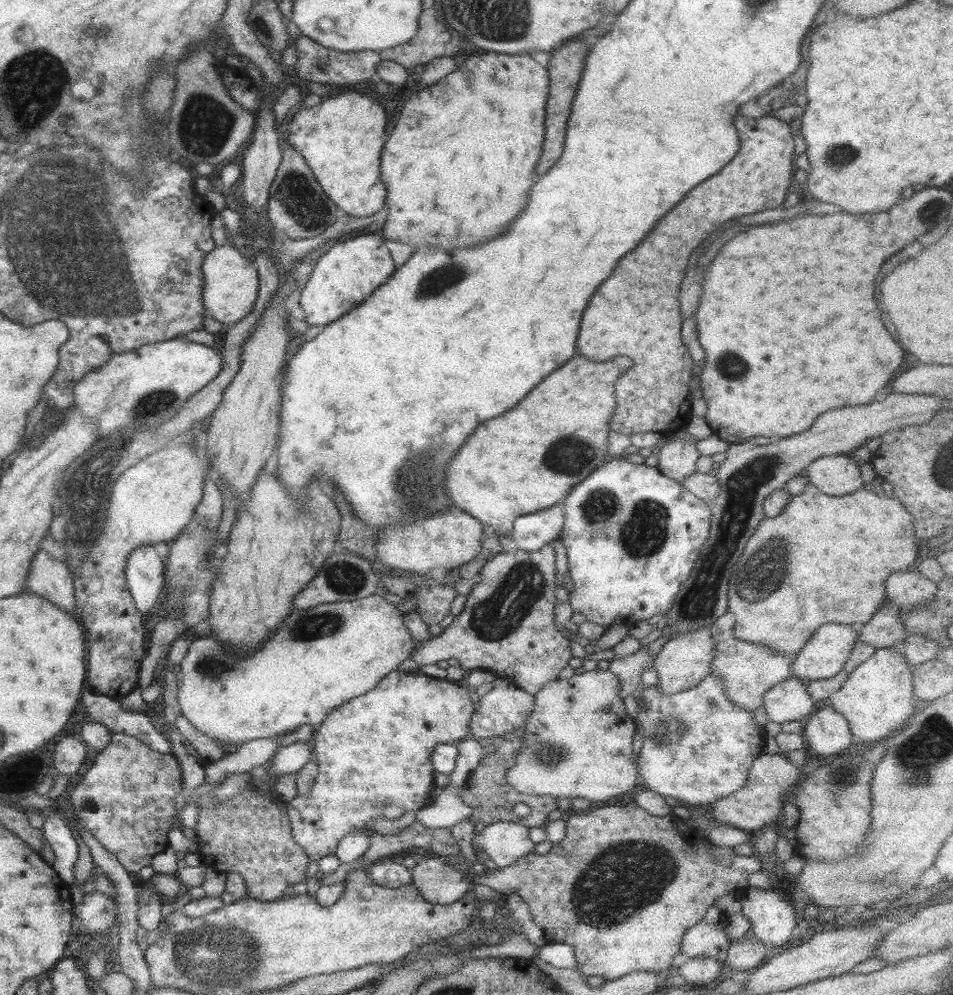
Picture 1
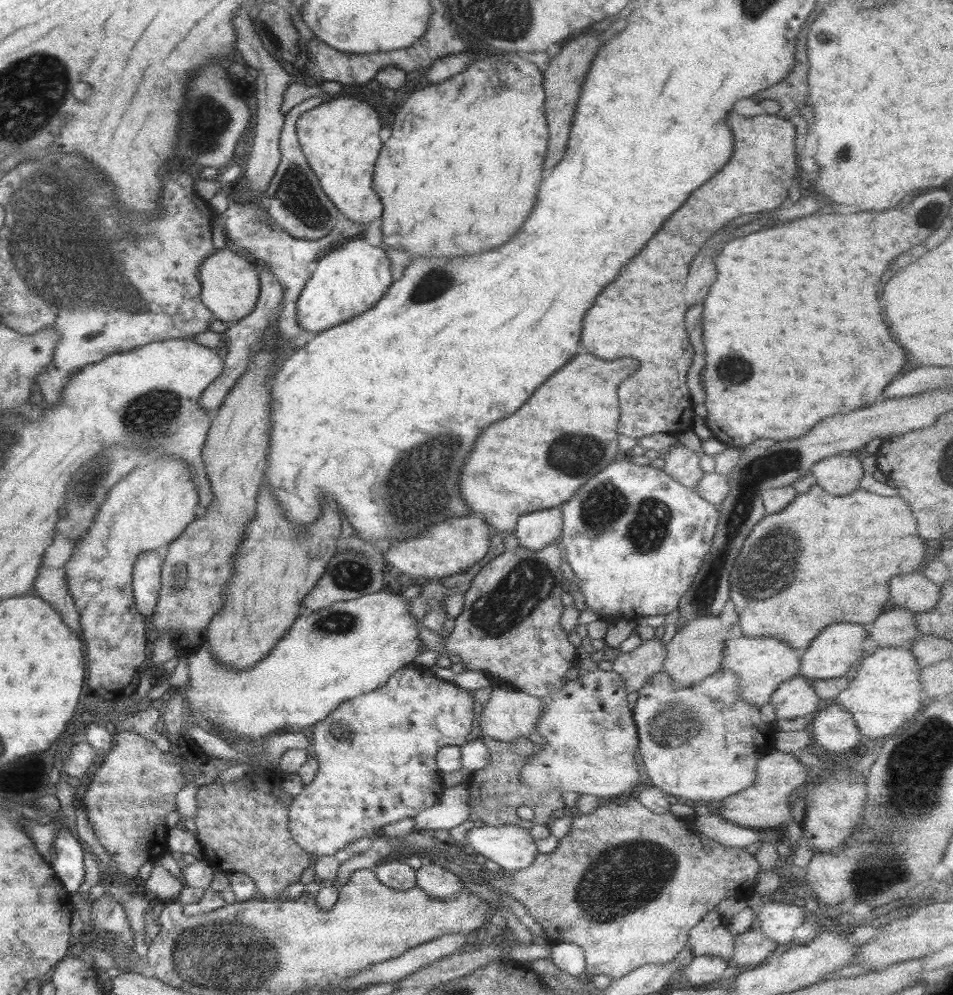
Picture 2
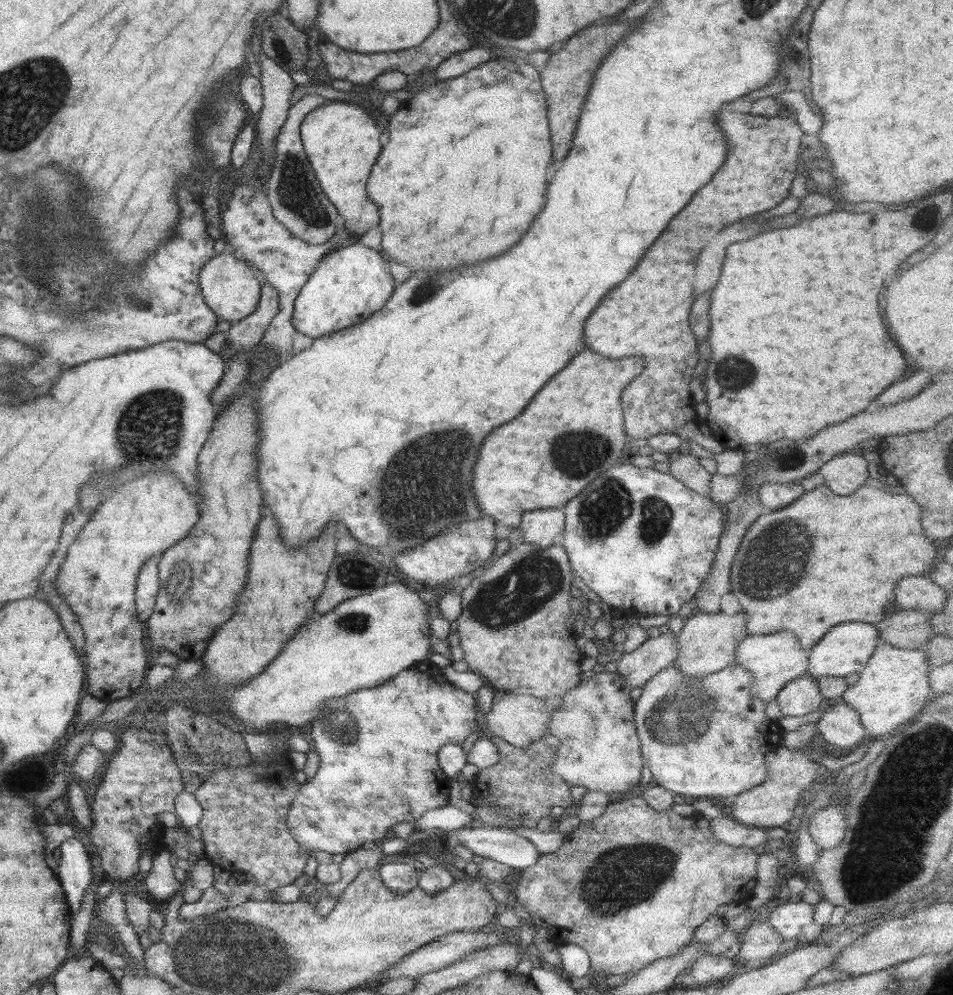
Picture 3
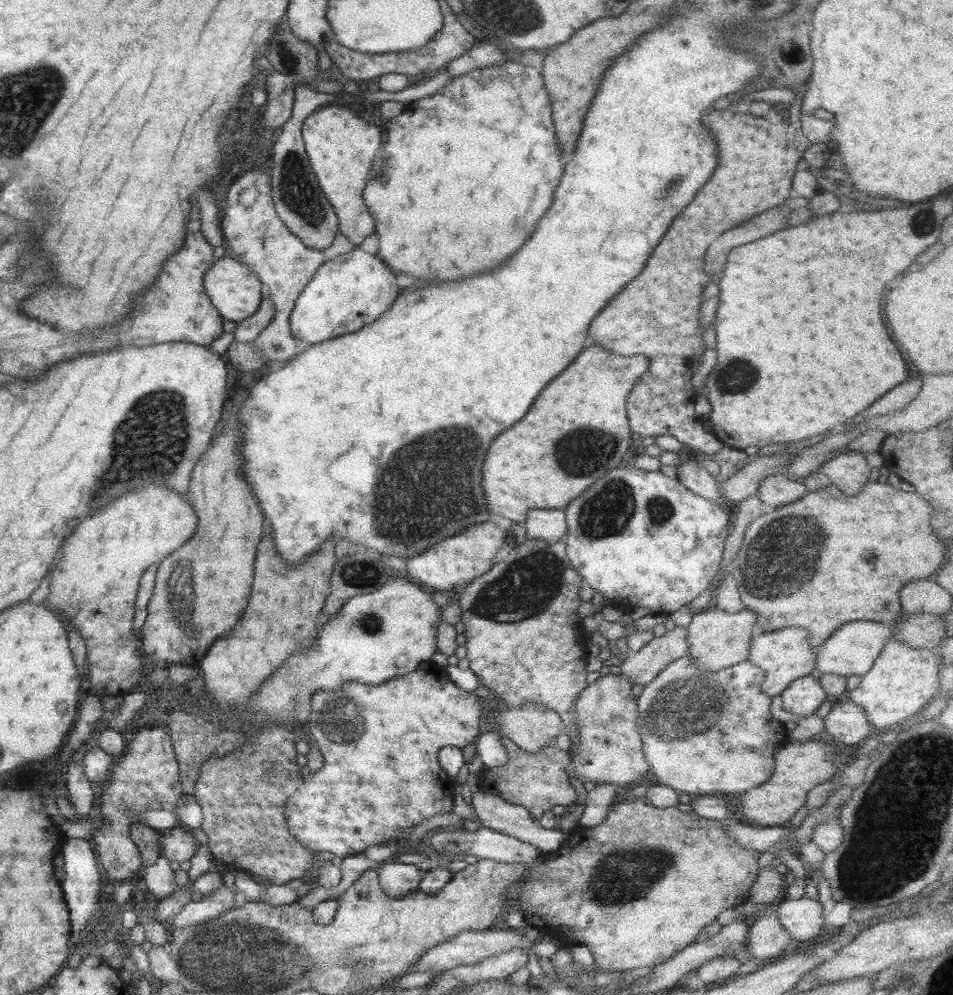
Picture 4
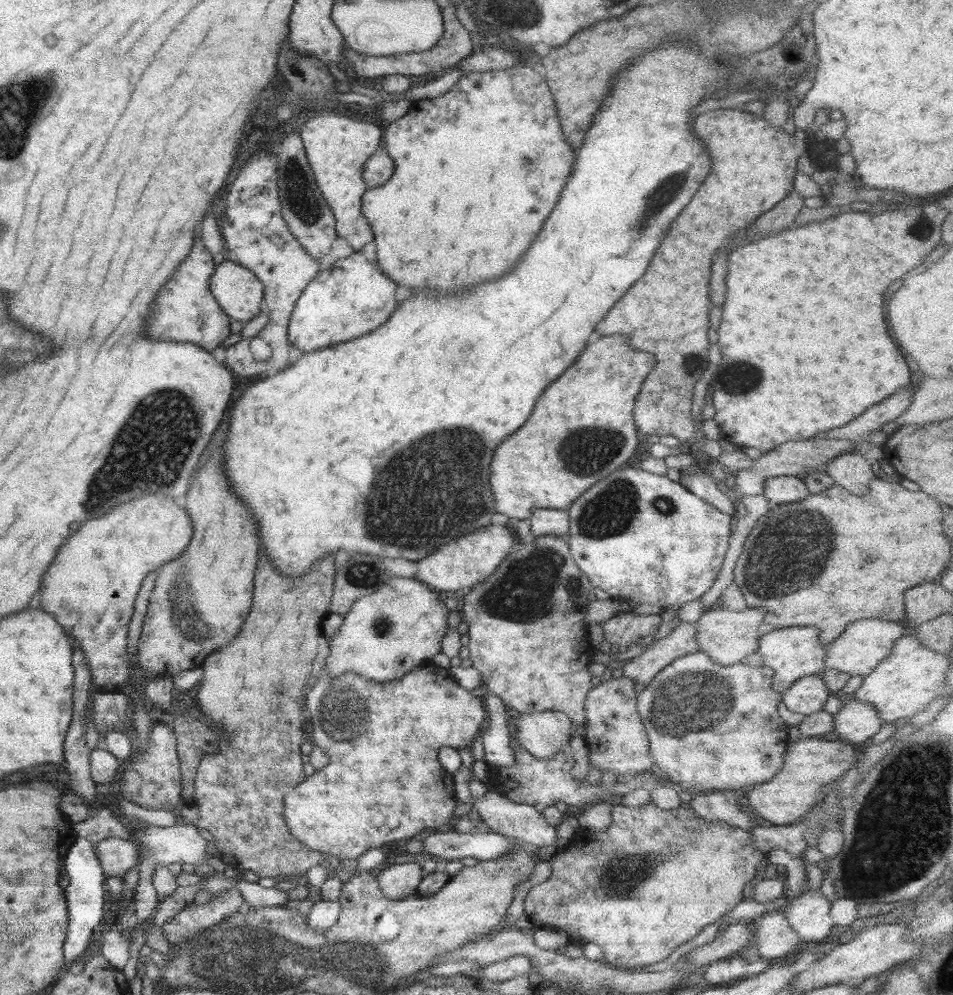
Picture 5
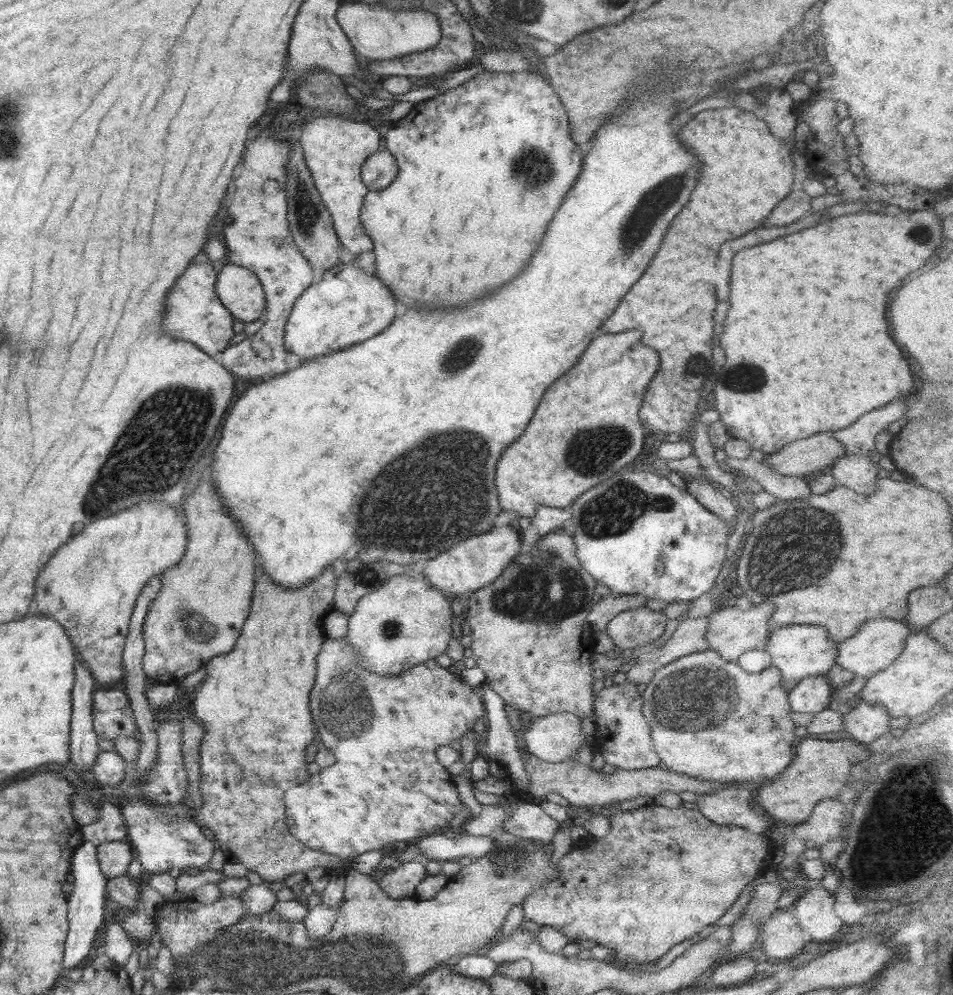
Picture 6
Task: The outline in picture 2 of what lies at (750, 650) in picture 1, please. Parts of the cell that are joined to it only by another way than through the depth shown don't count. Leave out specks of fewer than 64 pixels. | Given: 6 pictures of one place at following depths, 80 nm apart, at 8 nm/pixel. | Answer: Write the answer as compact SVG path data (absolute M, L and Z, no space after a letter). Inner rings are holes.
M741 637L727 639L720 669L734 672L740 683L740 696L752 706L771 702L772 693L786 680L799 676L801 656L786 641L777 638Z

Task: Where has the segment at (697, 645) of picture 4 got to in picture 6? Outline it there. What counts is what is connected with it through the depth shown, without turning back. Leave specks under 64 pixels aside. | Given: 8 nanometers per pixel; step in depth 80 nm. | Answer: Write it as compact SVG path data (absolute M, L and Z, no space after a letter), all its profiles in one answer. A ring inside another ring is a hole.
M720 602L716 611L708 617L710 619L705 637L709 648L716 651L724 660L737 662L741 654L749 650L767 650L771 616L775 611L775 604L763 602L752 604L748 610L742 610L731 603Z

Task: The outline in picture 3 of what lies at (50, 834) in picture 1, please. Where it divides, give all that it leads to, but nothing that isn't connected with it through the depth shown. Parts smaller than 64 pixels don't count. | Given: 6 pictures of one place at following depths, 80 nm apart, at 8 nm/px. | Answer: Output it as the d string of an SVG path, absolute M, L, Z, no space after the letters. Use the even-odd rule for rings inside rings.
M76 836L64 840L59 848L61 856L54 869L64 888L64 894L68 896L66 902L70 904L70 912L76 914L82 906L84 893L95 882L93 873L97 871L90 865L89 853Z

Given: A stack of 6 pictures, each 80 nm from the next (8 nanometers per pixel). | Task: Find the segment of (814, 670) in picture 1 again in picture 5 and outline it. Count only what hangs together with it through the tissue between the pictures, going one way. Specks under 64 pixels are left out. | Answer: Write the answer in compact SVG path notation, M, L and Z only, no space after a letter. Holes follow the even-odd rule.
M860 619L851 622L832 644L827 645L825 668L848 673L850 676L868 676L892 652L895 642L907 634L897 621Z

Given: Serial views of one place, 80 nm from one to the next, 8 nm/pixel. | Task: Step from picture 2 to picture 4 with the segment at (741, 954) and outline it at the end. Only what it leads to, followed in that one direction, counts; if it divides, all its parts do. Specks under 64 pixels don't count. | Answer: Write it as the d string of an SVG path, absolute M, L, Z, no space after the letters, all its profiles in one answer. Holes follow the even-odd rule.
M763 912L749 927L746 943L742 948L748 950L752 960L762 962L762 958L778 959L793 948L794 942L786 932L776 914Z

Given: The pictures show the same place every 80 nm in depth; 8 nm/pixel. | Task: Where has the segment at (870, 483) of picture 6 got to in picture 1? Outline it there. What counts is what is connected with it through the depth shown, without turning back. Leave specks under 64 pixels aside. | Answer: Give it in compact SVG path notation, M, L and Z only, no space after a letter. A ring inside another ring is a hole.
M849 454L823 456L813 460L804 475L824 494L844 496L864 487L856 463Z

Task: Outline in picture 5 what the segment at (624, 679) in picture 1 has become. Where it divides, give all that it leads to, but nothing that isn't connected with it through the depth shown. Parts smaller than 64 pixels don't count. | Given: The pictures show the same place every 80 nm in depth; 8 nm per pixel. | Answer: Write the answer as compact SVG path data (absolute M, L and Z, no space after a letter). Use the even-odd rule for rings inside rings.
M686 621L673 624L671 634L654 639L654 644L642 654L630 659L621 659L623 676L635 683L649 683L666 665L676 657L697 653L697 624Z

